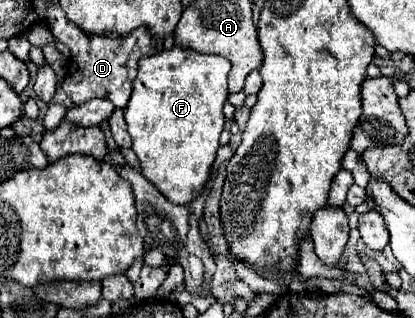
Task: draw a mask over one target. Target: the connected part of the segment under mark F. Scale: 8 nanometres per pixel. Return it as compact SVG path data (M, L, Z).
M183 46L139 60L125 122L133 138L133 152L141 162L141 174L173 204L195 200L209 178L225 124L223 104L229 96L229 68L231 64L223 56L193 52Z

